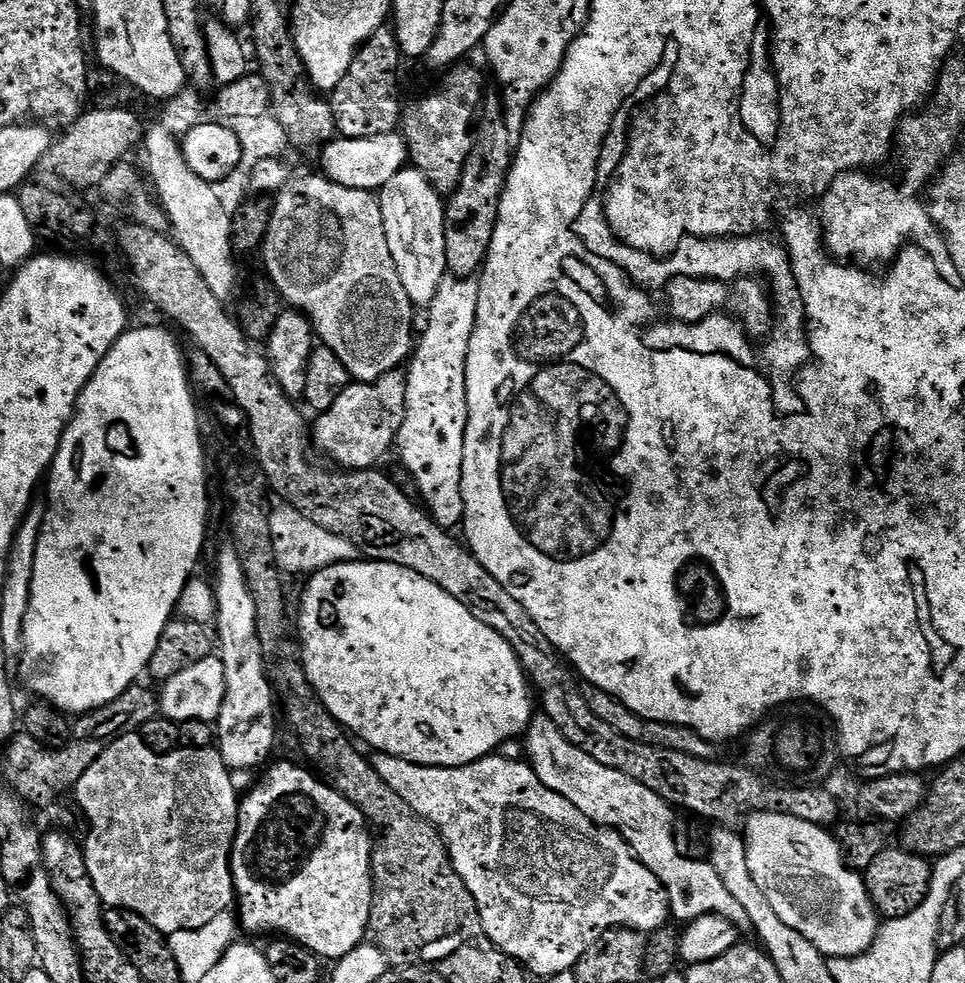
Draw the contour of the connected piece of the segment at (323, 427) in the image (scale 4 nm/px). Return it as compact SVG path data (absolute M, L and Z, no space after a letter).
M397 370L376 380L375 384L349 383L330 410L315 417L310 440L344 470L372 470L388 451L393 451L398 430L402 430L406 406L407 375Z

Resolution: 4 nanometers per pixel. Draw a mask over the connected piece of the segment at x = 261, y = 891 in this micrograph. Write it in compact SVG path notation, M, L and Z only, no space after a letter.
M276 764L261 778L260 784L253 783L241 799L238 830L236 840L232 844L232 877L236 887L235 903L238 908L240 904L238 924L243 931L245 928L248 932L276 932L272 934L295 940L297 944L309 948L325 961L335 962L341 960L346 954L350 954L350 950L365 943L370 932L368 919L372 909L372 841L374 837L368 827L368 819L346 797L336 791L331 783L324 781L323 784L320 781L323 779L319 775L313 774L307 767L304 768L299 768L296 764Z

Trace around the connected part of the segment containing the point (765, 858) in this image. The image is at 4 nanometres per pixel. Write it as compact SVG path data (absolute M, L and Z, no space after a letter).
M754 812L743 828L750 874L790 930L798 930L825 958L860 956L871 948L881 917L872 905L863 875L848 868L841 841L832 837L827 827L777 812Z

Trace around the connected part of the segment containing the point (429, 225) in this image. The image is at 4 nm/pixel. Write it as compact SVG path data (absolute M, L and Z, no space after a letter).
M411 166L403 168L378 193L382 222L386 226L386 246L390 246L390 254L394 258L394 266L398 266L398 278L402 278L402 286L406 286L406 294L410 302L417 309L427 309L434 302L438 294L438 286L446 278L448 263L446 262L446 234L444 233L445 201L441 193L434 190L434 186Z

